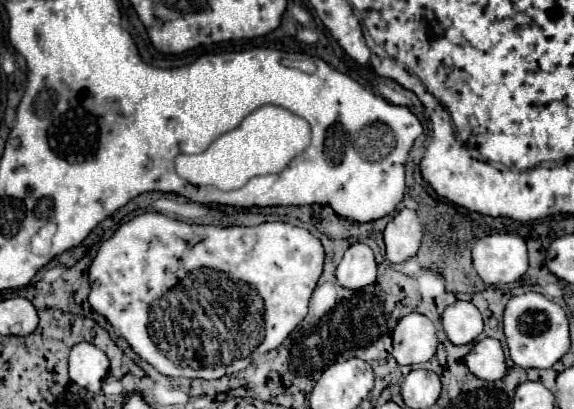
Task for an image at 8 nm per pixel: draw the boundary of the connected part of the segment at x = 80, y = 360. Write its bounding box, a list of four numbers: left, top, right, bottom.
[68,343,110,393]

